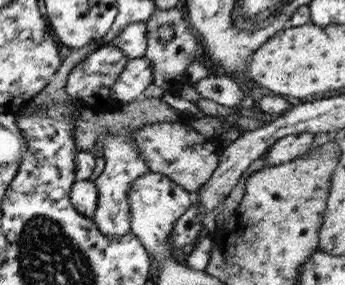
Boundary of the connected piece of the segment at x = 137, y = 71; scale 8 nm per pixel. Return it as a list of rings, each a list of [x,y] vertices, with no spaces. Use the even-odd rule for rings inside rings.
[[[140,57],[129,59],[125,69],[122,69],[118,79],[114,81],[110,96],[122,103],[130,103],[141,98],[143,89],[152,83],[152,67],[148,59]]]

